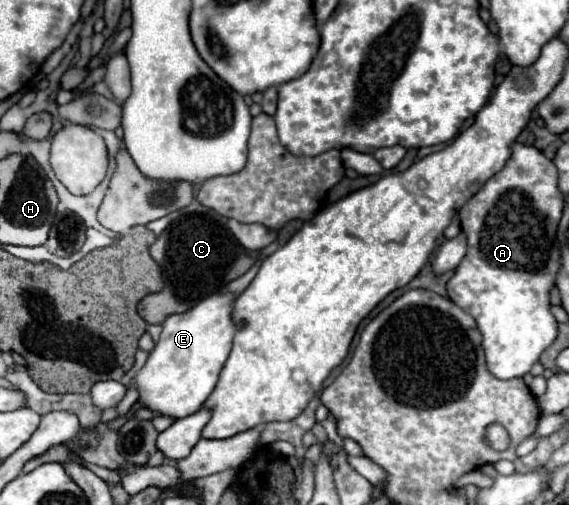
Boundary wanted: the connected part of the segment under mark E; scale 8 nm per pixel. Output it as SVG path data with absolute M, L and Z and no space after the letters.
M212 294L188 312L166 318L160 340L130 382L138 392L142 408L170 418L184 418L200 410L218 382L218 374L232 348L234 332L240 328L240 324L232 322L232 302L232 294Z

